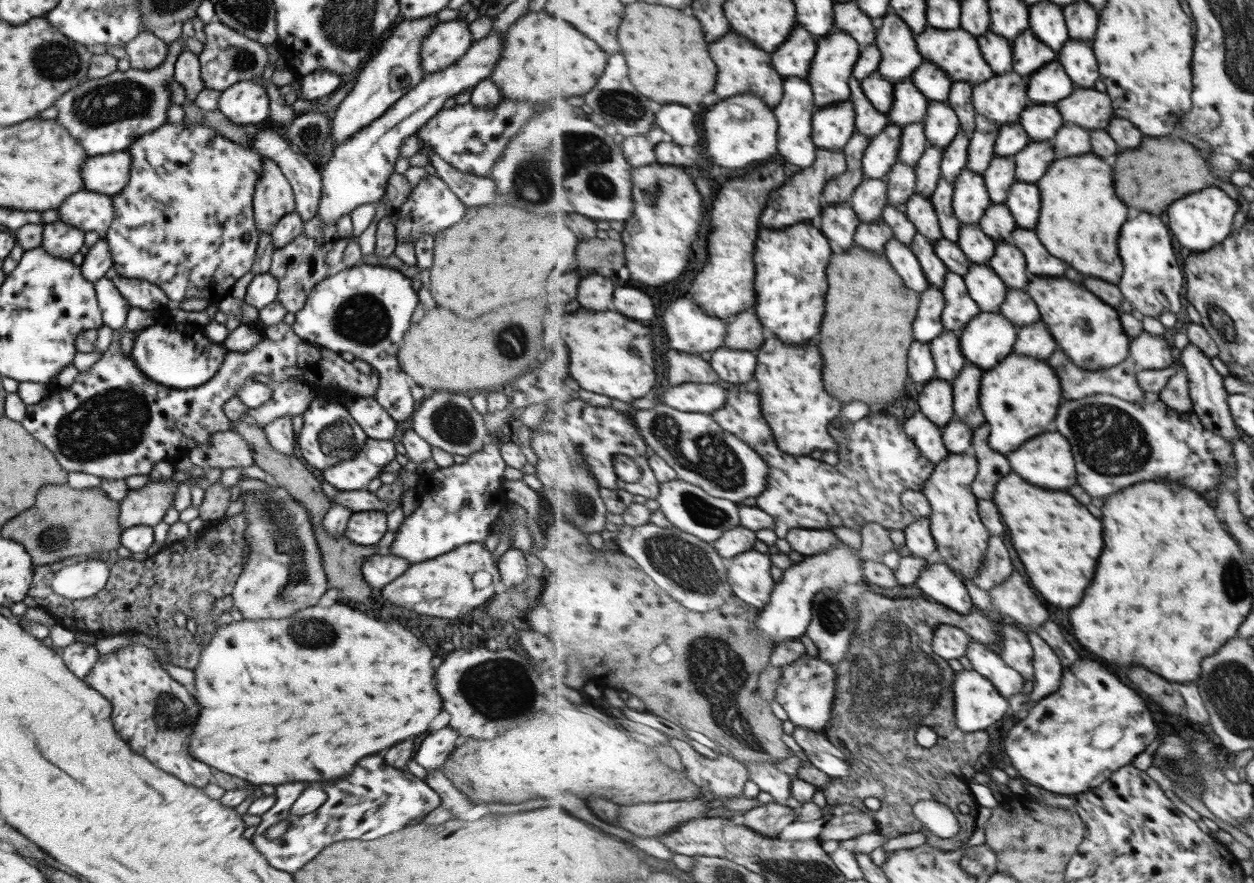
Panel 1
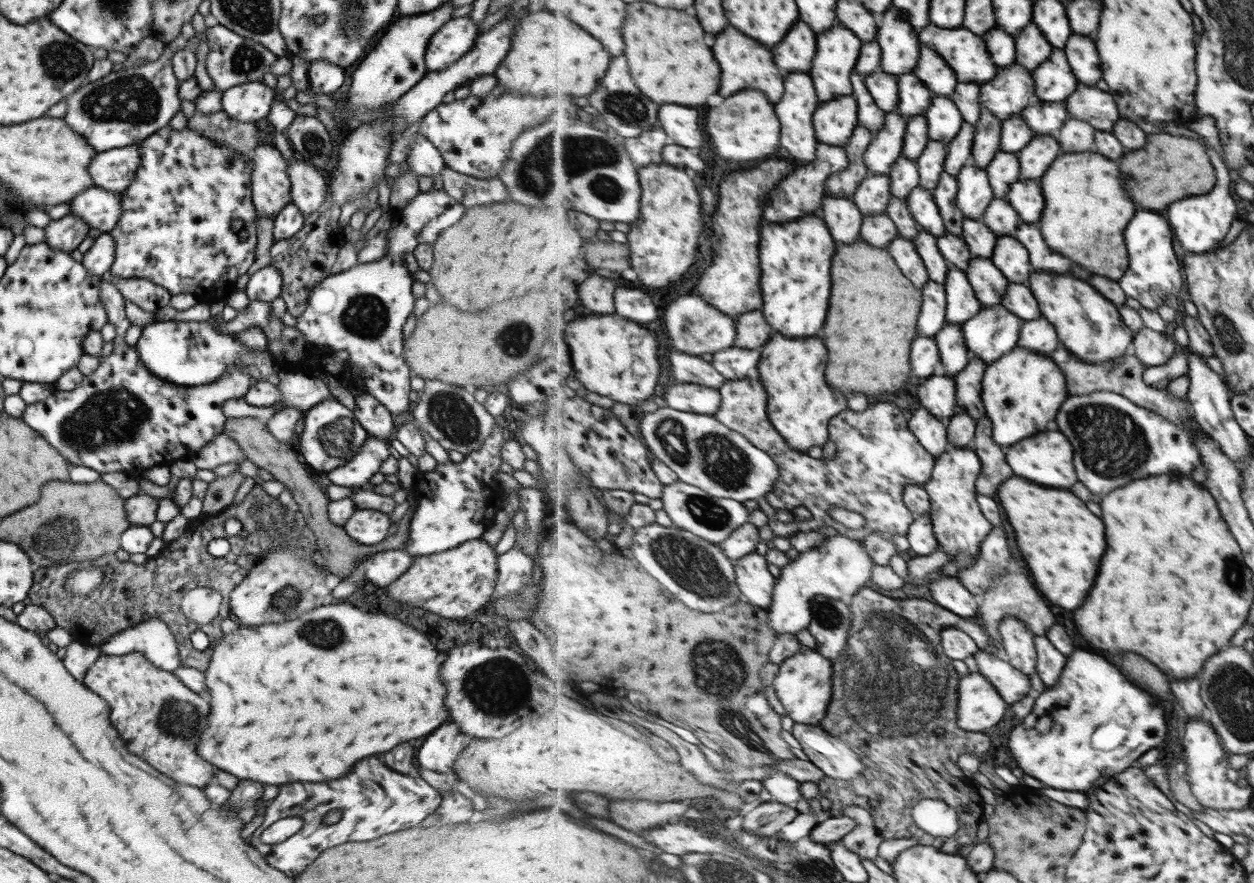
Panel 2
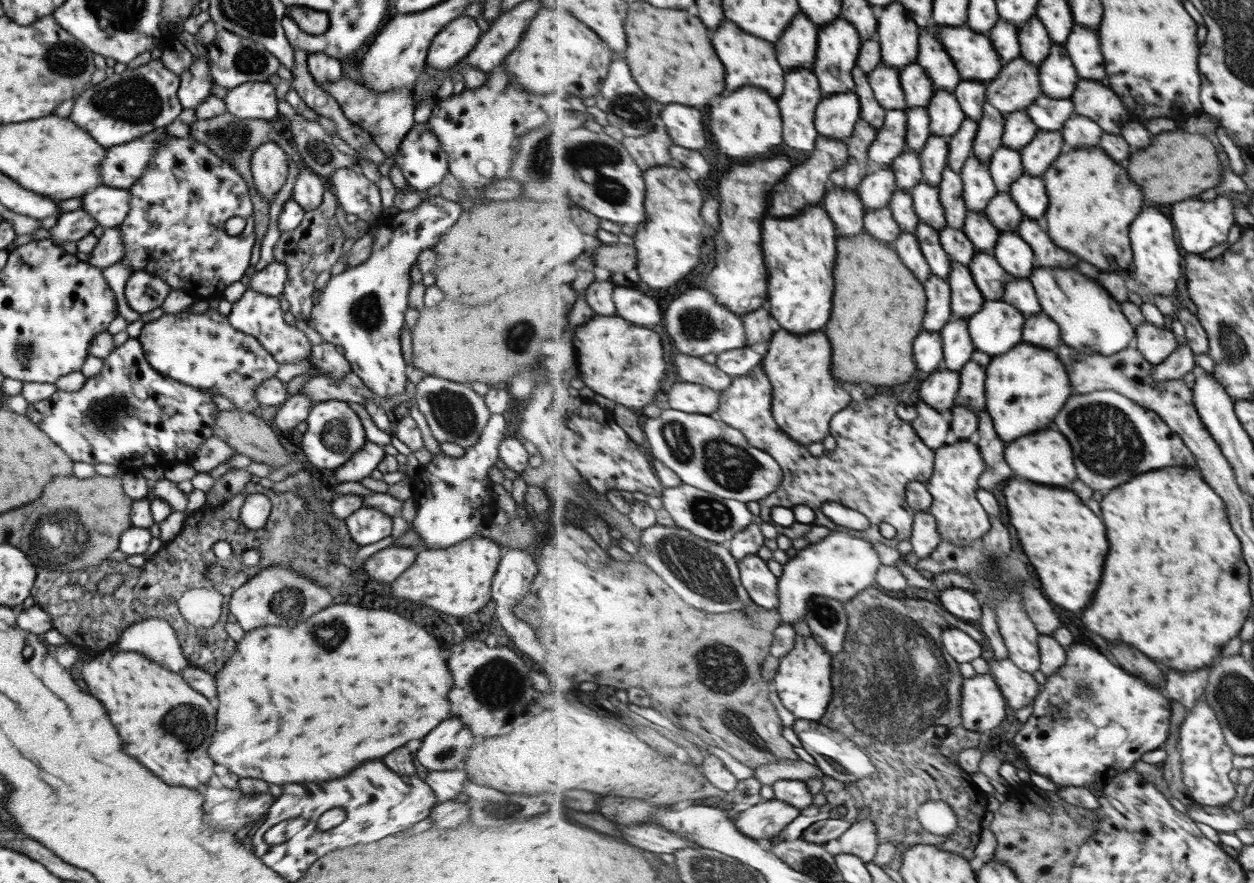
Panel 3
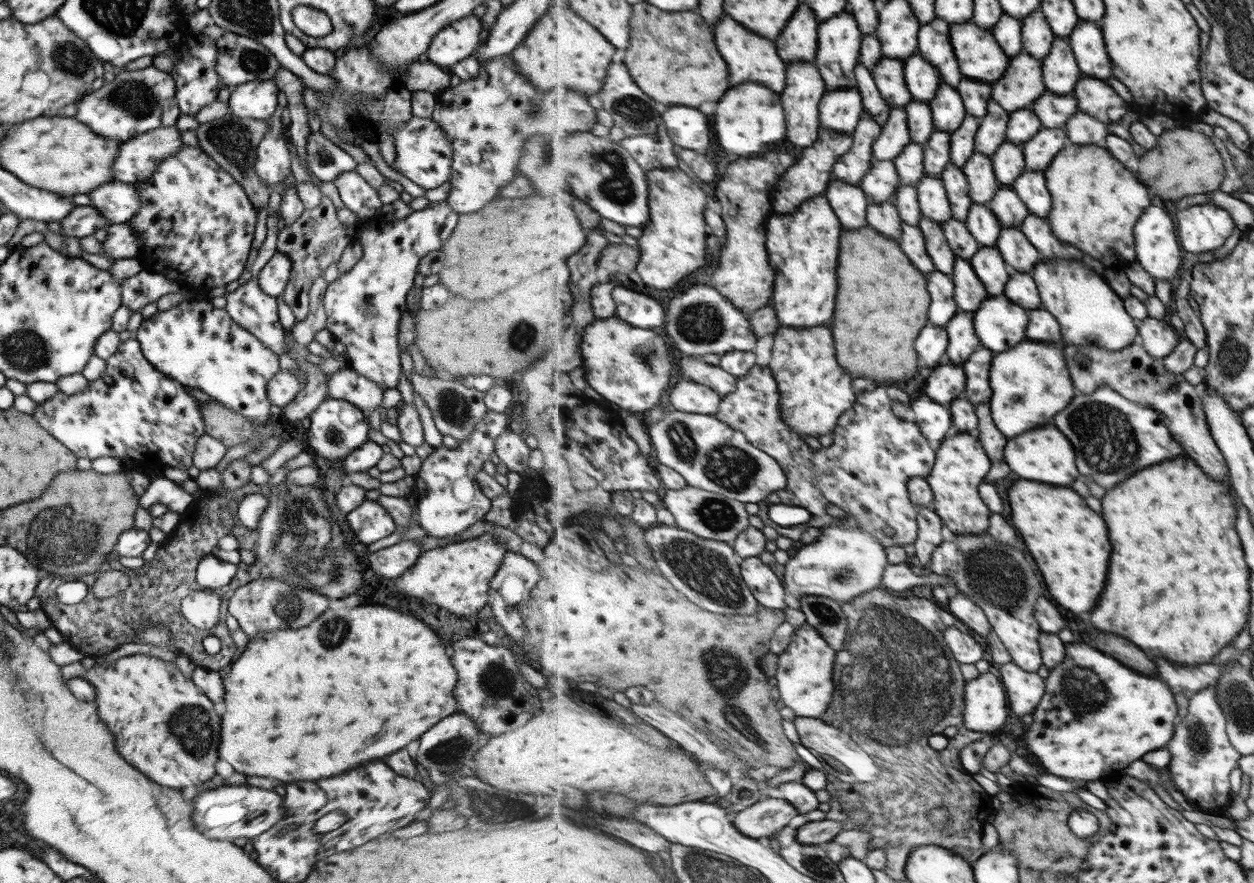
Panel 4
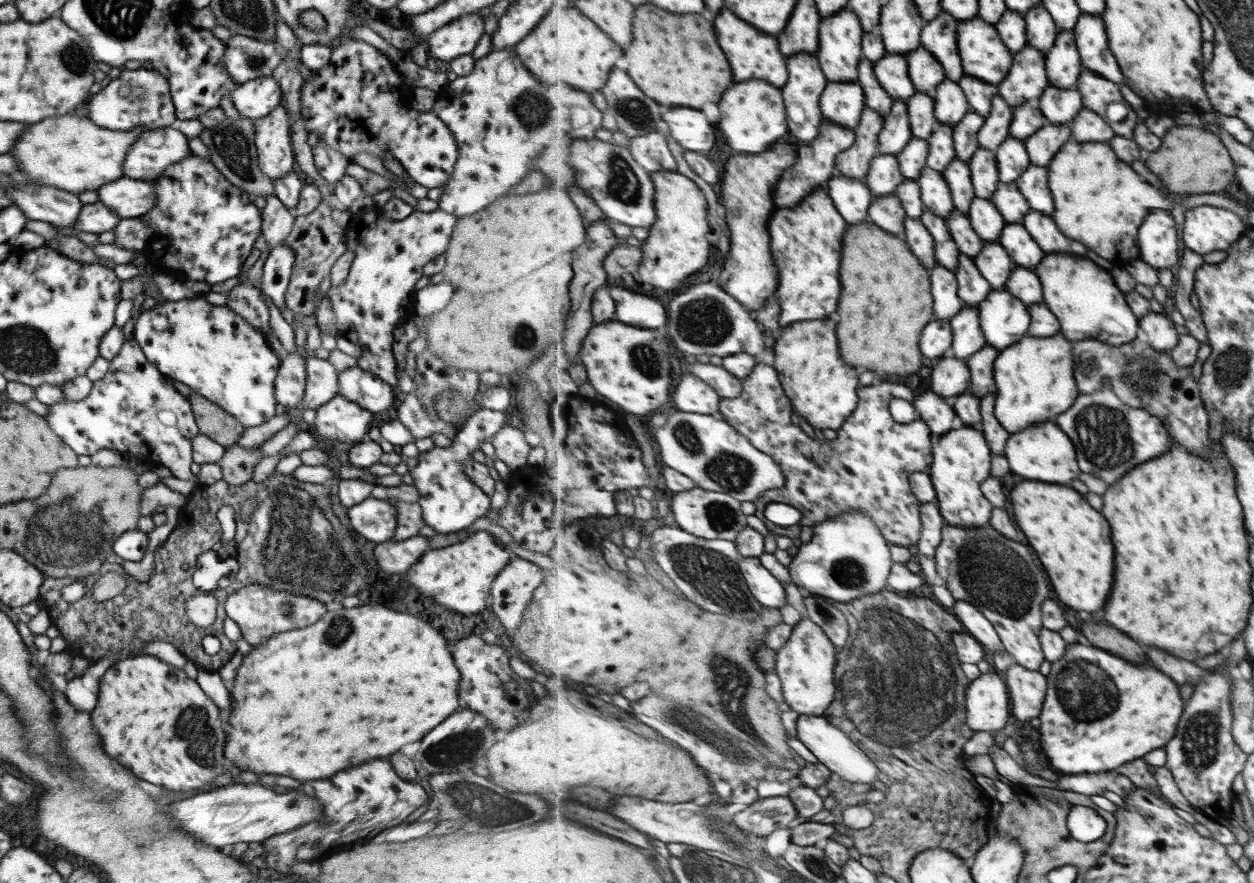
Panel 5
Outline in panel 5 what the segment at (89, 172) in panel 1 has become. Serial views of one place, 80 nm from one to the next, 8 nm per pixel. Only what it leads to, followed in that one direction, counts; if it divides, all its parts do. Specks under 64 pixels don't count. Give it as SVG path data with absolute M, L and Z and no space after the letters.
M174 125L143 131L127 149L122 176L153 181L165 167L190 155L188 140Z

